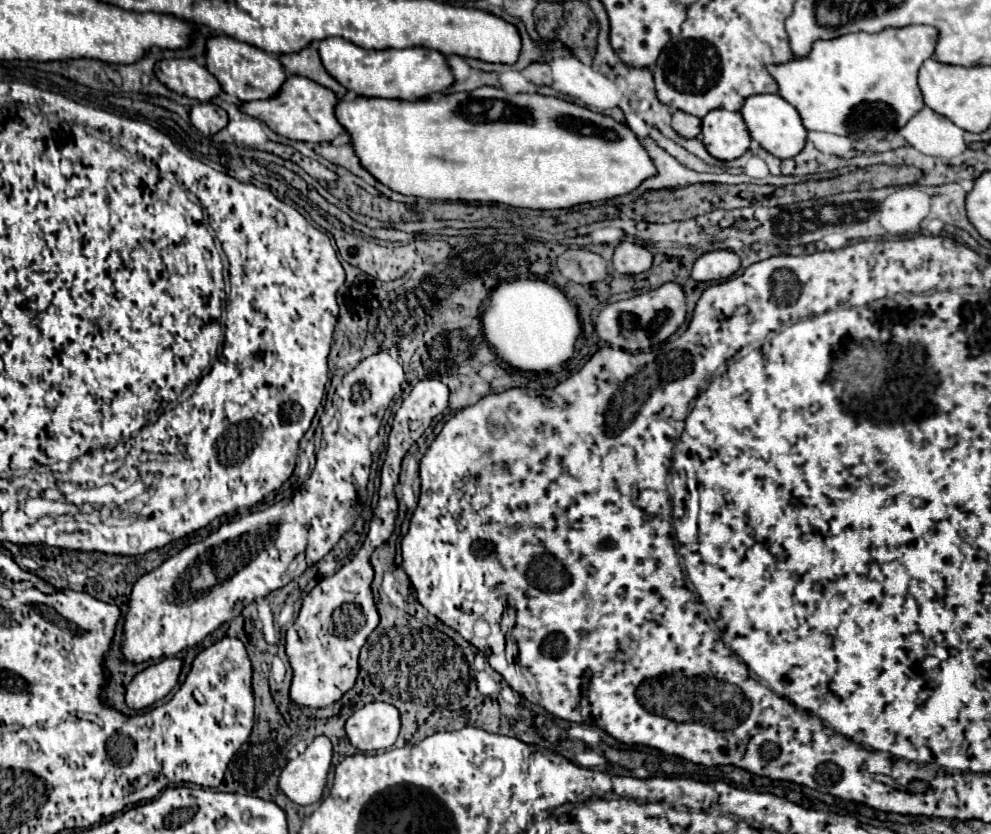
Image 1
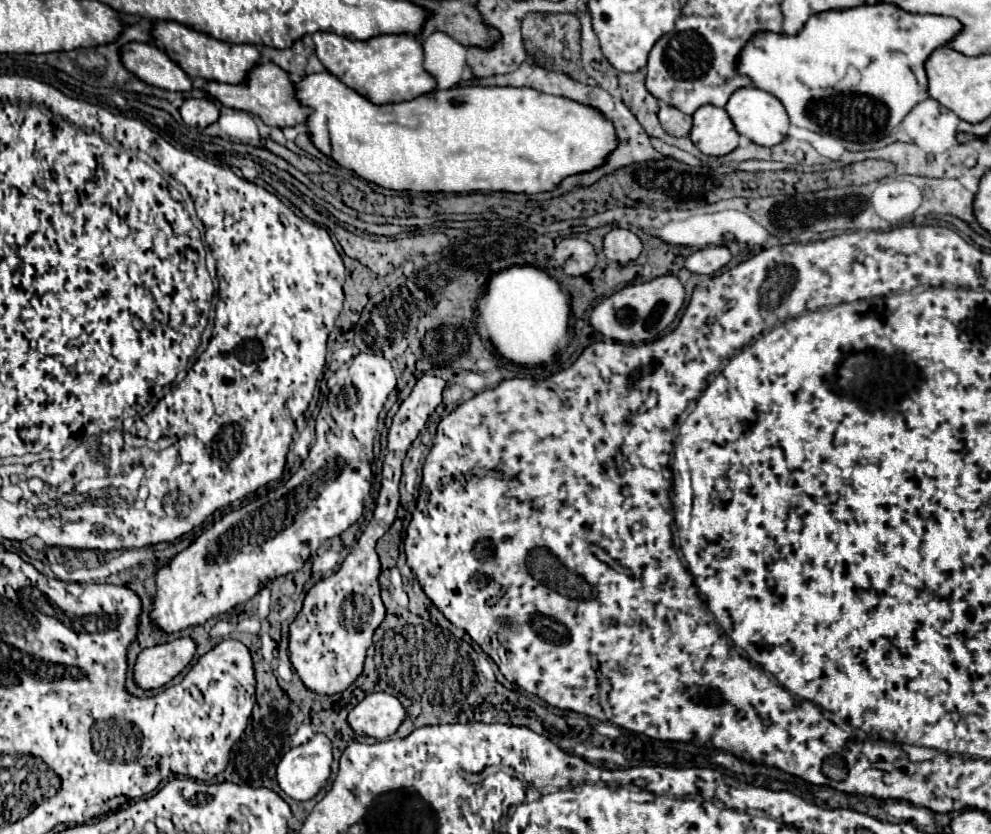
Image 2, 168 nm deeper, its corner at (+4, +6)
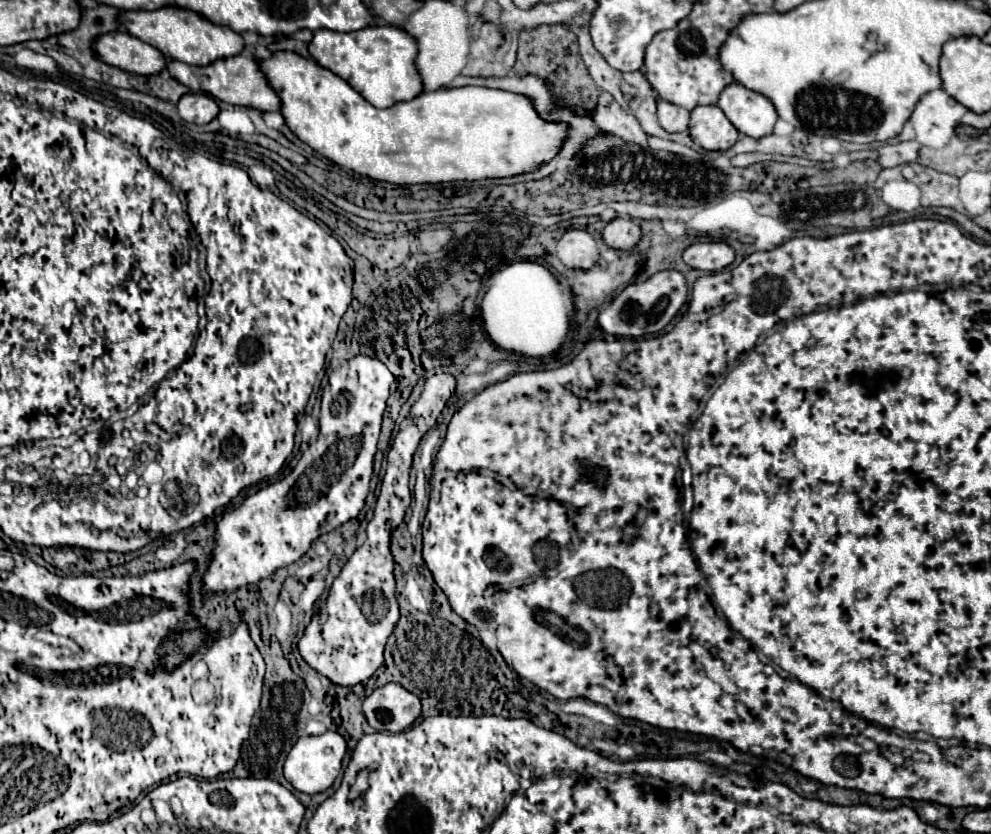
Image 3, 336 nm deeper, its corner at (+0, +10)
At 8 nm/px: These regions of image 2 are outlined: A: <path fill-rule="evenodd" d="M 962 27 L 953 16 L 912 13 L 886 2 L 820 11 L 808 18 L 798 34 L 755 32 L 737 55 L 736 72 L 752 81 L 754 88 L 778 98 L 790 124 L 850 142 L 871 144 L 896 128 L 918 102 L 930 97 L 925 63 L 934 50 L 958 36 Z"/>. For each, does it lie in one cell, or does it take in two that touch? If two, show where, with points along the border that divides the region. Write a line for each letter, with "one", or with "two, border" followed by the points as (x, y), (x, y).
A: one

